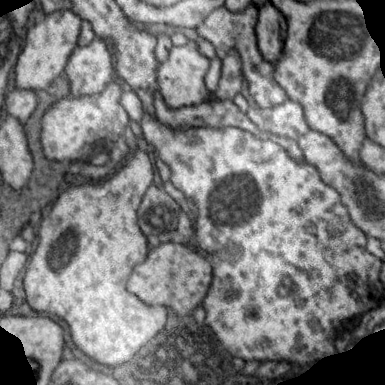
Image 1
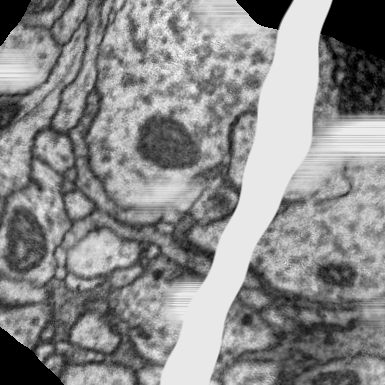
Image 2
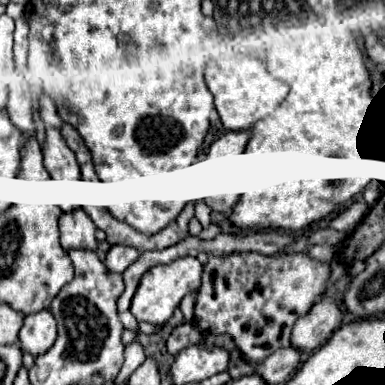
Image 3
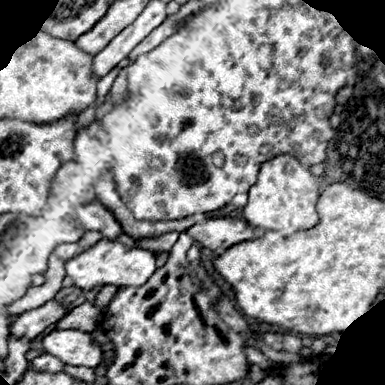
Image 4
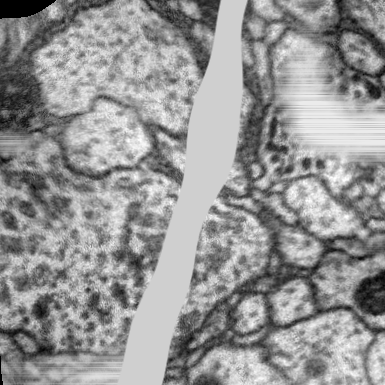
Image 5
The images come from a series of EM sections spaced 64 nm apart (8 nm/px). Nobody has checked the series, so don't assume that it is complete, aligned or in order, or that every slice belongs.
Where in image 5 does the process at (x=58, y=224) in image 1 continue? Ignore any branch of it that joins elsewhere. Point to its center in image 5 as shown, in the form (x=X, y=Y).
(x=122, y=49)

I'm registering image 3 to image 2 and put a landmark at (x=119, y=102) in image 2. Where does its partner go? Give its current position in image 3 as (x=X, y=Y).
(x=97, y=129)

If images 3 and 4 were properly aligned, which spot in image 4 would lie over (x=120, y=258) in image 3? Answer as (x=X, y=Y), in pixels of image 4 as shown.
(x=91, y=218)

